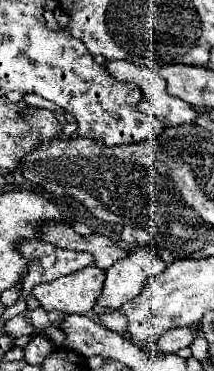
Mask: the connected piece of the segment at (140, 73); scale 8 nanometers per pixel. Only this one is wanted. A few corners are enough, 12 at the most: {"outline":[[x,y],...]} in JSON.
{"outline":[[109,61],[117,81],[143,89],[139,109],[165,127],[195,123],[197,111],[165,91],[165,81],[149,67]]}

